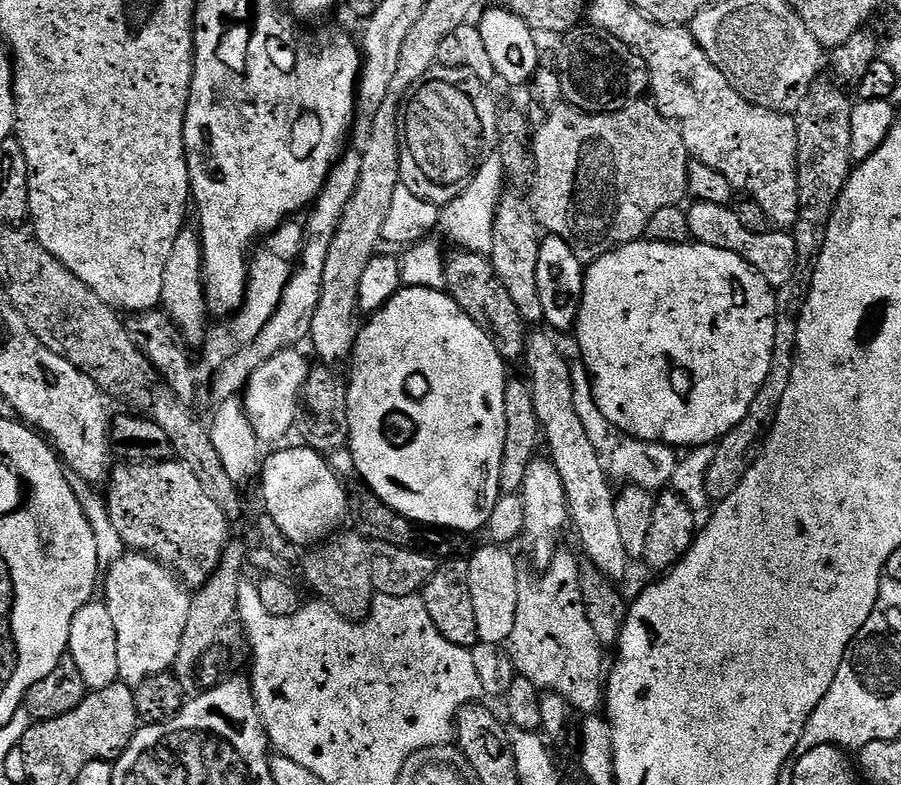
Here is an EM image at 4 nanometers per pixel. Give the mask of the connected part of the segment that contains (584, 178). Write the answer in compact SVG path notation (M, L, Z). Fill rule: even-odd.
M633 99L632 103L623 108L621 112L603 114L585 114L579 112L577 108L560 106L543 125L535 129L534 135L531 137L532 153L536 159L536 177L533 178L530 185L532 213L535 214L536 222L541 229L549 236L557 236L565 240L581 262L591 262L599 256L604 256L606 253L622 247L623 244L633 244L635 240L641 239L647 233L650 218L654 218L654 214L658 214L658 210L677 207L681 203L680 199L688 196L690 157L680 136L680 129L662 116L655 103L649 102L647 99L645 99L646 101L640 99Z

